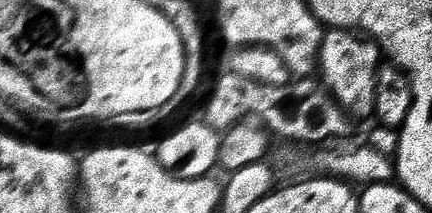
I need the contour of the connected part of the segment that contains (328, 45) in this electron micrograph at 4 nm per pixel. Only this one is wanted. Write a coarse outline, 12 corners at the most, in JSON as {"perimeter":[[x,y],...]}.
{"perimeter":[[332,29],[319,74],[353,116],[375,112],[379,43]]}

